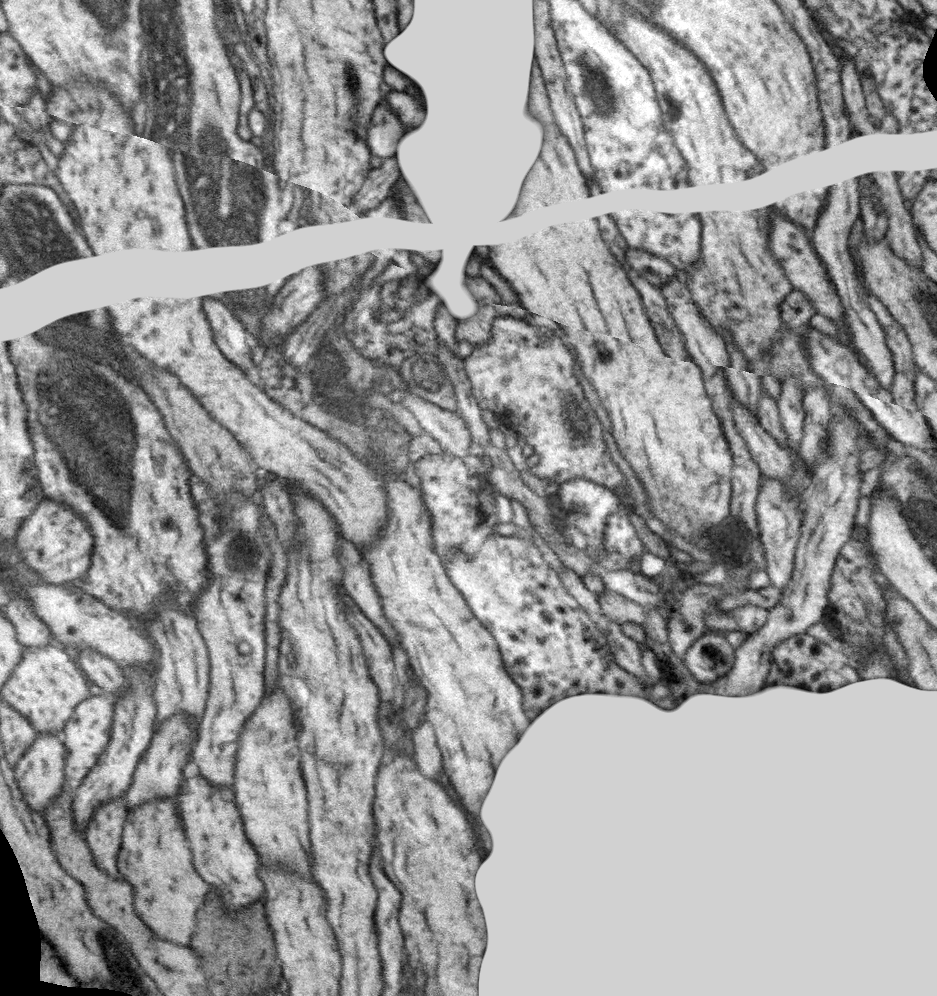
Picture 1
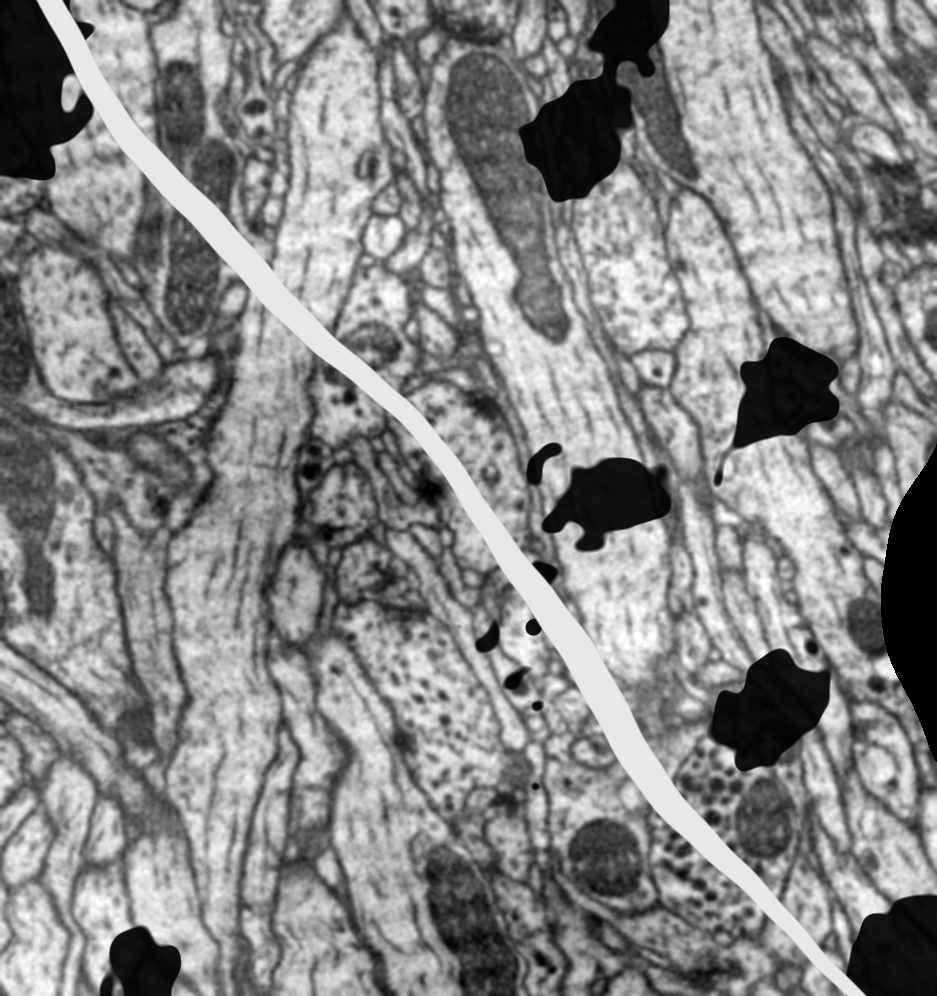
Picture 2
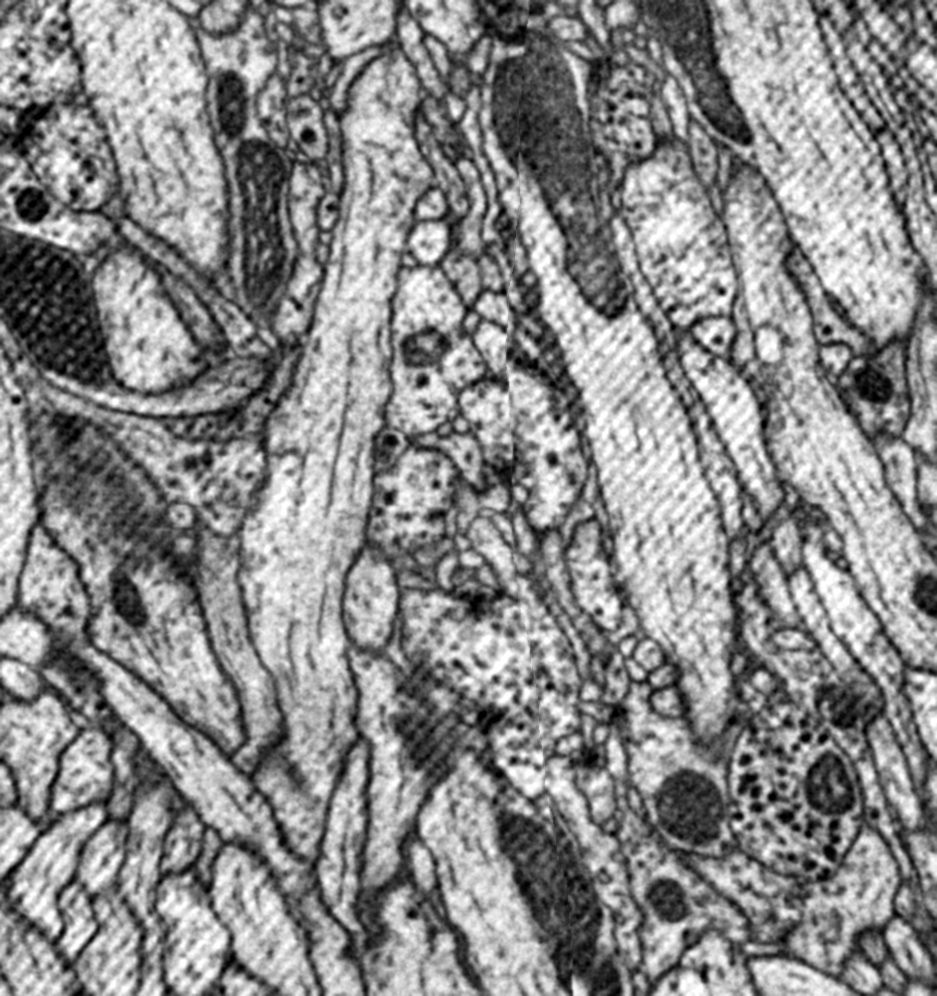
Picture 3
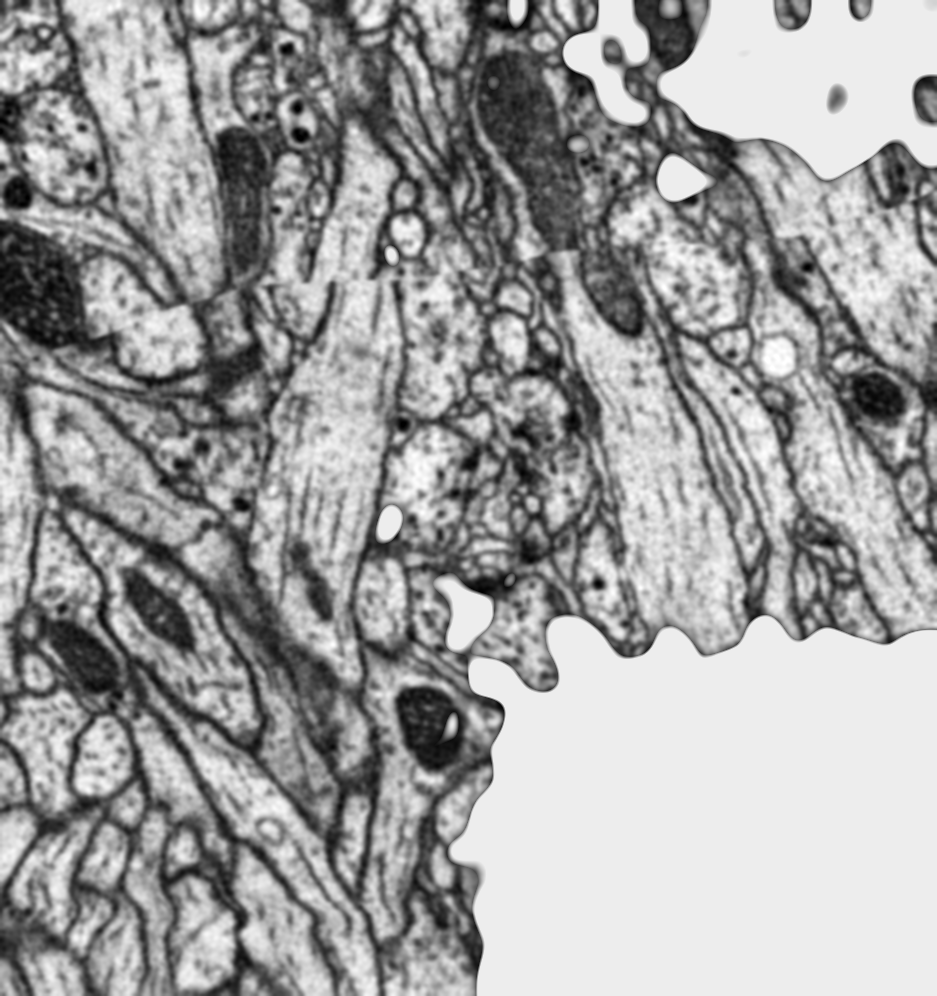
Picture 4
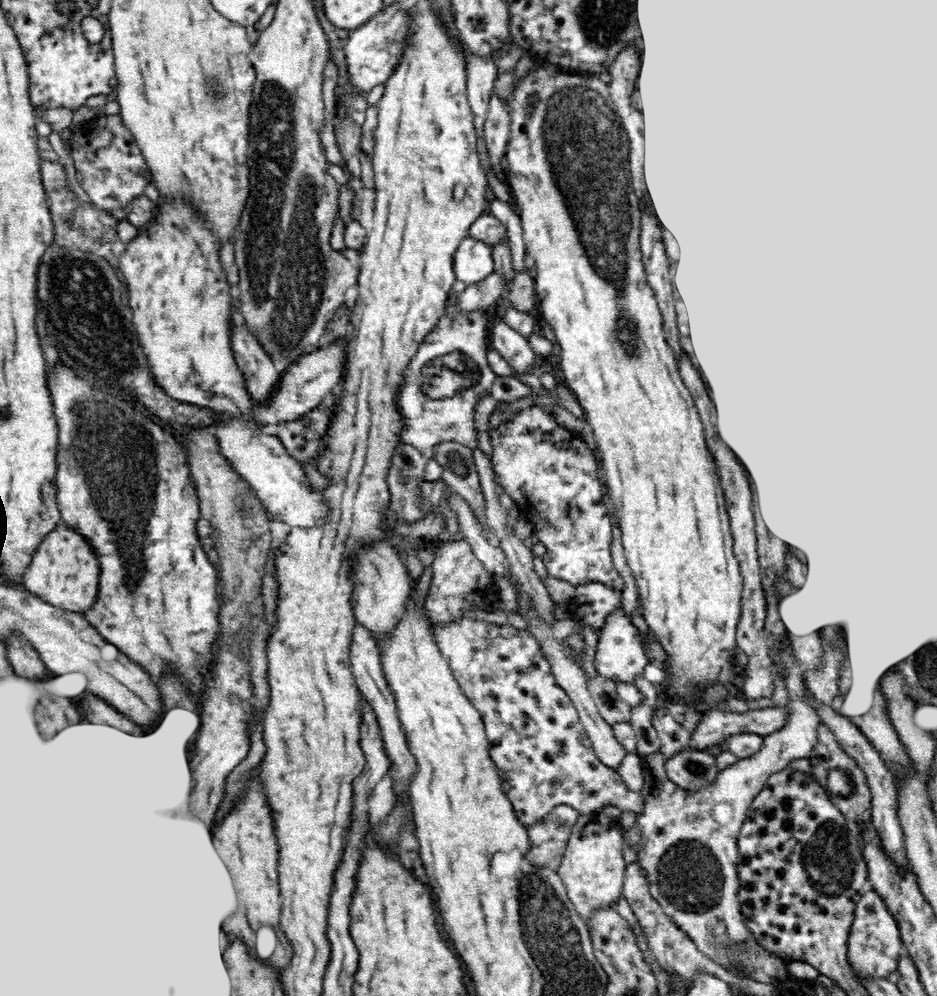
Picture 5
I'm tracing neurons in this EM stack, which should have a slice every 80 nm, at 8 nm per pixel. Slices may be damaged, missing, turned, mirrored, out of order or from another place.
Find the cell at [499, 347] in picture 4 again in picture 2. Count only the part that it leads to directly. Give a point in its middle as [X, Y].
[438, 337]

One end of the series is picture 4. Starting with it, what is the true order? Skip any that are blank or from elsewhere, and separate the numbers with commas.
4, 3, 2, 5, 1

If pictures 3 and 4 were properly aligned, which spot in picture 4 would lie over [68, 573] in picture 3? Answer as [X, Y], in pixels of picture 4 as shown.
[80, 556]

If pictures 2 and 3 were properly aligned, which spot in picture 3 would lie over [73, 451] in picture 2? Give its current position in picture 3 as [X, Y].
[152, 440]

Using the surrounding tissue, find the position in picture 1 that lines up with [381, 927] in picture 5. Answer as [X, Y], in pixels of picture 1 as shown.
[418, 862]

